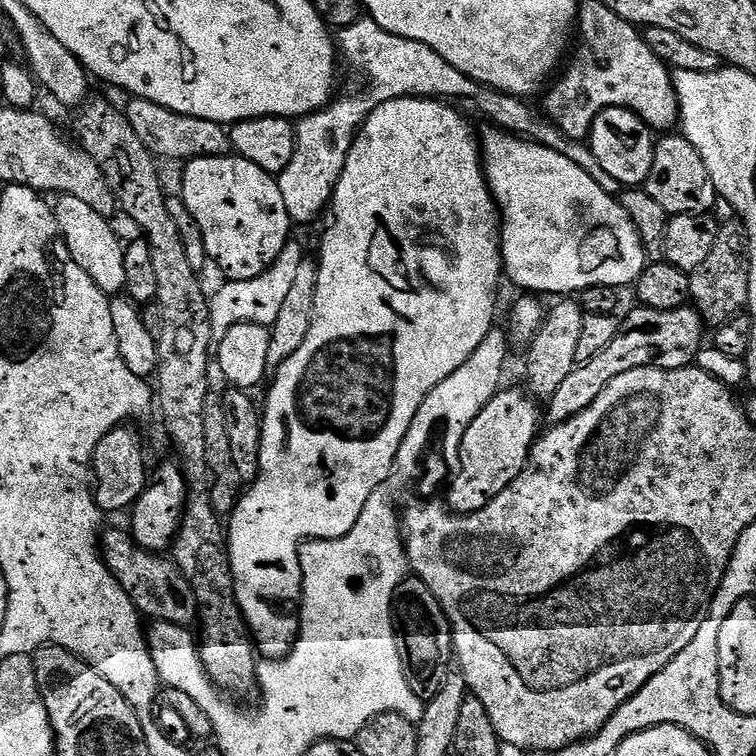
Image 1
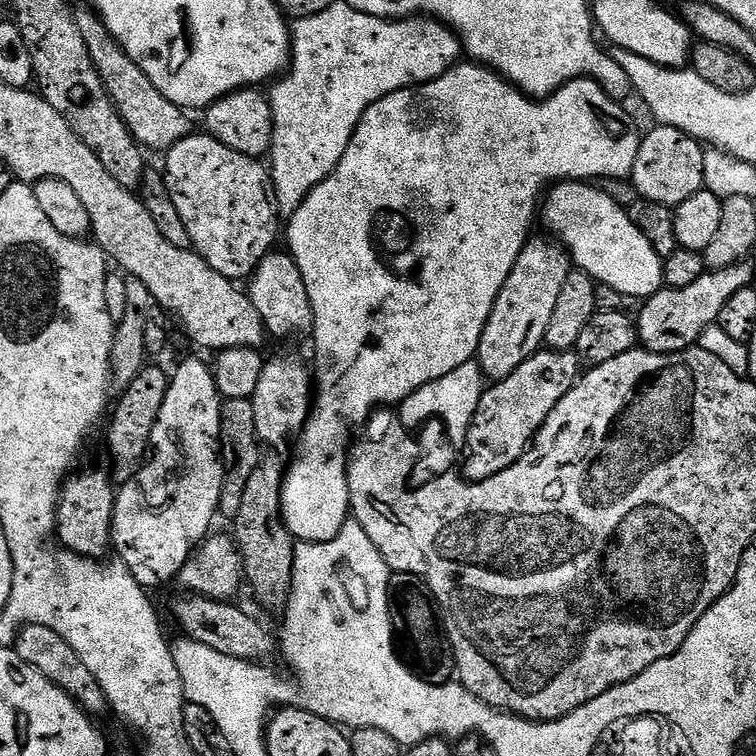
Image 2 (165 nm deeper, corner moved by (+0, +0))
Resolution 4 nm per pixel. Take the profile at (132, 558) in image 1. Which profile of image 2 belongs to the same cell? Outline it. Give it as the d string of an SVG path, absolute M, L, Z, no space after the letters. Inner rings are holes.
M184 594L181 597L172 608L172 616L187 639L202 642L202 646L210 646L210 650L218 650L218 654L230 654L230 658L253 662L267 661L267 656L277 651L278 644L273 633L271 636L250 613L235 608L235 603L211 600L208 596L195 594Z

